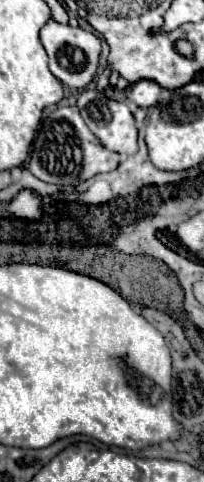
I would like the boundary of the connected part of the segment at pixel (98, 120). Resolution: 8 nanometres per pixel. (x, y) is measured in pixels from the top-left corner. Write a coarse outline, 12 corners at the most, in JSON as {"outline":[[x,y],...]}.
{"outline":[[89,87],[77,107],[105,149],[137,153],[127,103]]}

